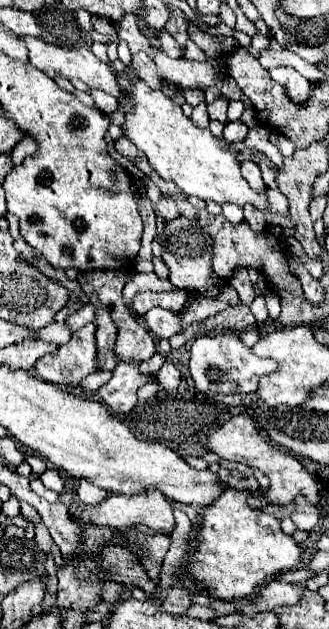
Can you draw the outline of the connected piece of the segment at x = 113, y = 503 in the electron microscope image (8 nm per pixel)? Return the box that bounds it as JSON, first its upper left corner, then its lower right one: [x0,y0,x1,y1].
[72,487,176,531]

